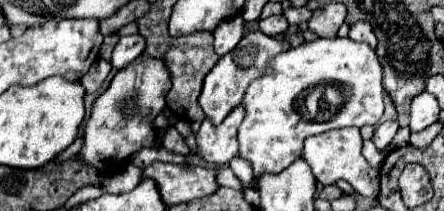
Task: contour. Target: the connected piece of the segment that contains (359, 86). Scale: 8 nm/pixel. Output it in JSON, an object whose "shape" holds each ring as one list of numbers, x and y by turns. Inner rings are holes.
{"shape":[[318,38,314,42,304,42,298,48,290,48,282,54,278,54,274,60,268,62,268,68,258,80,252,80,248,86,244,98,244,120,238,128,238,142,240,142,240,158,248,160,254,170,254,182,262,174,278,174,284,168,288,168,294,160,302,156,304,140,312,134,320,134,332,128,346,128,346,126,364,126,364,124,376,124,384,112,382,104,382,68,376,58,376,52,364,44,364,42,352,42,348,38],[318,84,336,84,344,96,344,104,338,108,336,114,330,114,326,106,320,106,316,116,312,116,308,110,296,110,298,94,310,88,316,88]]}

